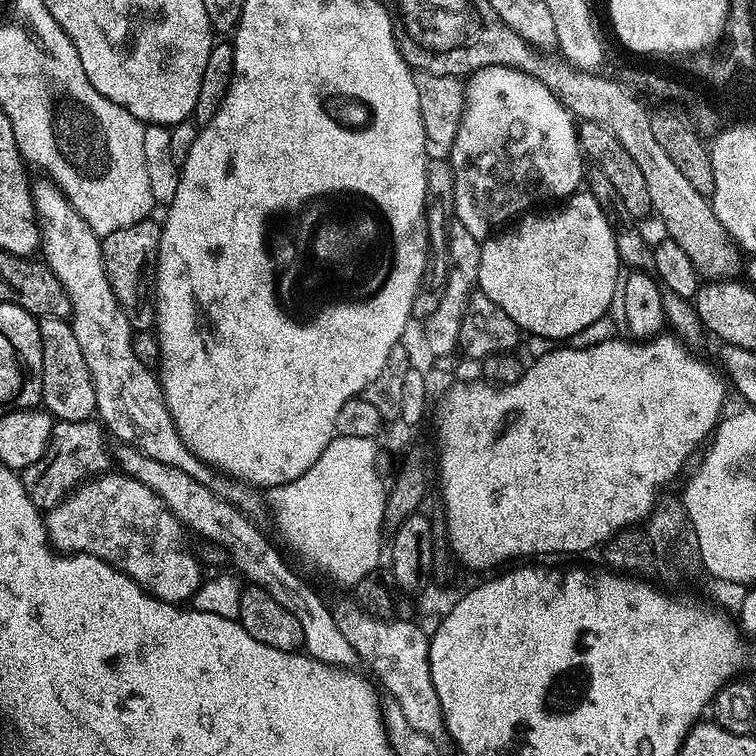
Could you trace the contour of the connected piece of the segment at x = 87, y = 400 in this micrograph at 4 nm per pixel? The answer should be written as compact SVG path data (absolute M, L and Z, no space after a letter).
M53 316L39 317L40 337L44 347L44 398L43 407L56 420L66 422L82 422L96 416L96 395L94 394L94 382L90 378L90 370L86 366L86 358L82 358L82 346L78 346L78 338L74 338L74 330L71 323L65 318Z

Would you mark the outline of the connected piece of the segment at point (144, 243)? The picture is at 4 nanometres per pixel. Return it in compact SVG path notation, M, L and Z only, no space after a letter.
M149 218L134 222L134 226L114 230L114 234L103 237L100 242L106 278L136 332L150 332L156 326L154 292L150 285L156 274L156 260L159 259L161 225L154 221Z

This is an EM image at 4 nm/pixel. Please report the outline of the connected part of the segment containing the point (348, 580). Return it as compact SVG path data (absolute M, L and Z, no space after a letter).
M337 435L322 450L318 462L306 470L294 482L281 484L267 493L266 500L270 512L276 515L276 528L284 535L284 540L305 560L320 572L325 572L340 584L355 586L366 574L381 567L380 532L385 531L384 511L386 510L386 484L380 481L380 452L376 440L370 438L350 438Z

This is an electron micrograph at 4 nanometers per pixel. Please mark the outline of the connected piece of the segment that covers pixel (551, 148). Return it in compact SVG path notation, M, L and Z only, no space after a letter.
M486 66L467 77L464 113L458 138L454 138L450 163L454 174L451 207L455 223L466 226L467 232L483 242L513 218L527 213L531 204L540 204L543 200L563 202L581 191L586 157L580 151L578 128L572 113L545 84L517 68Z

